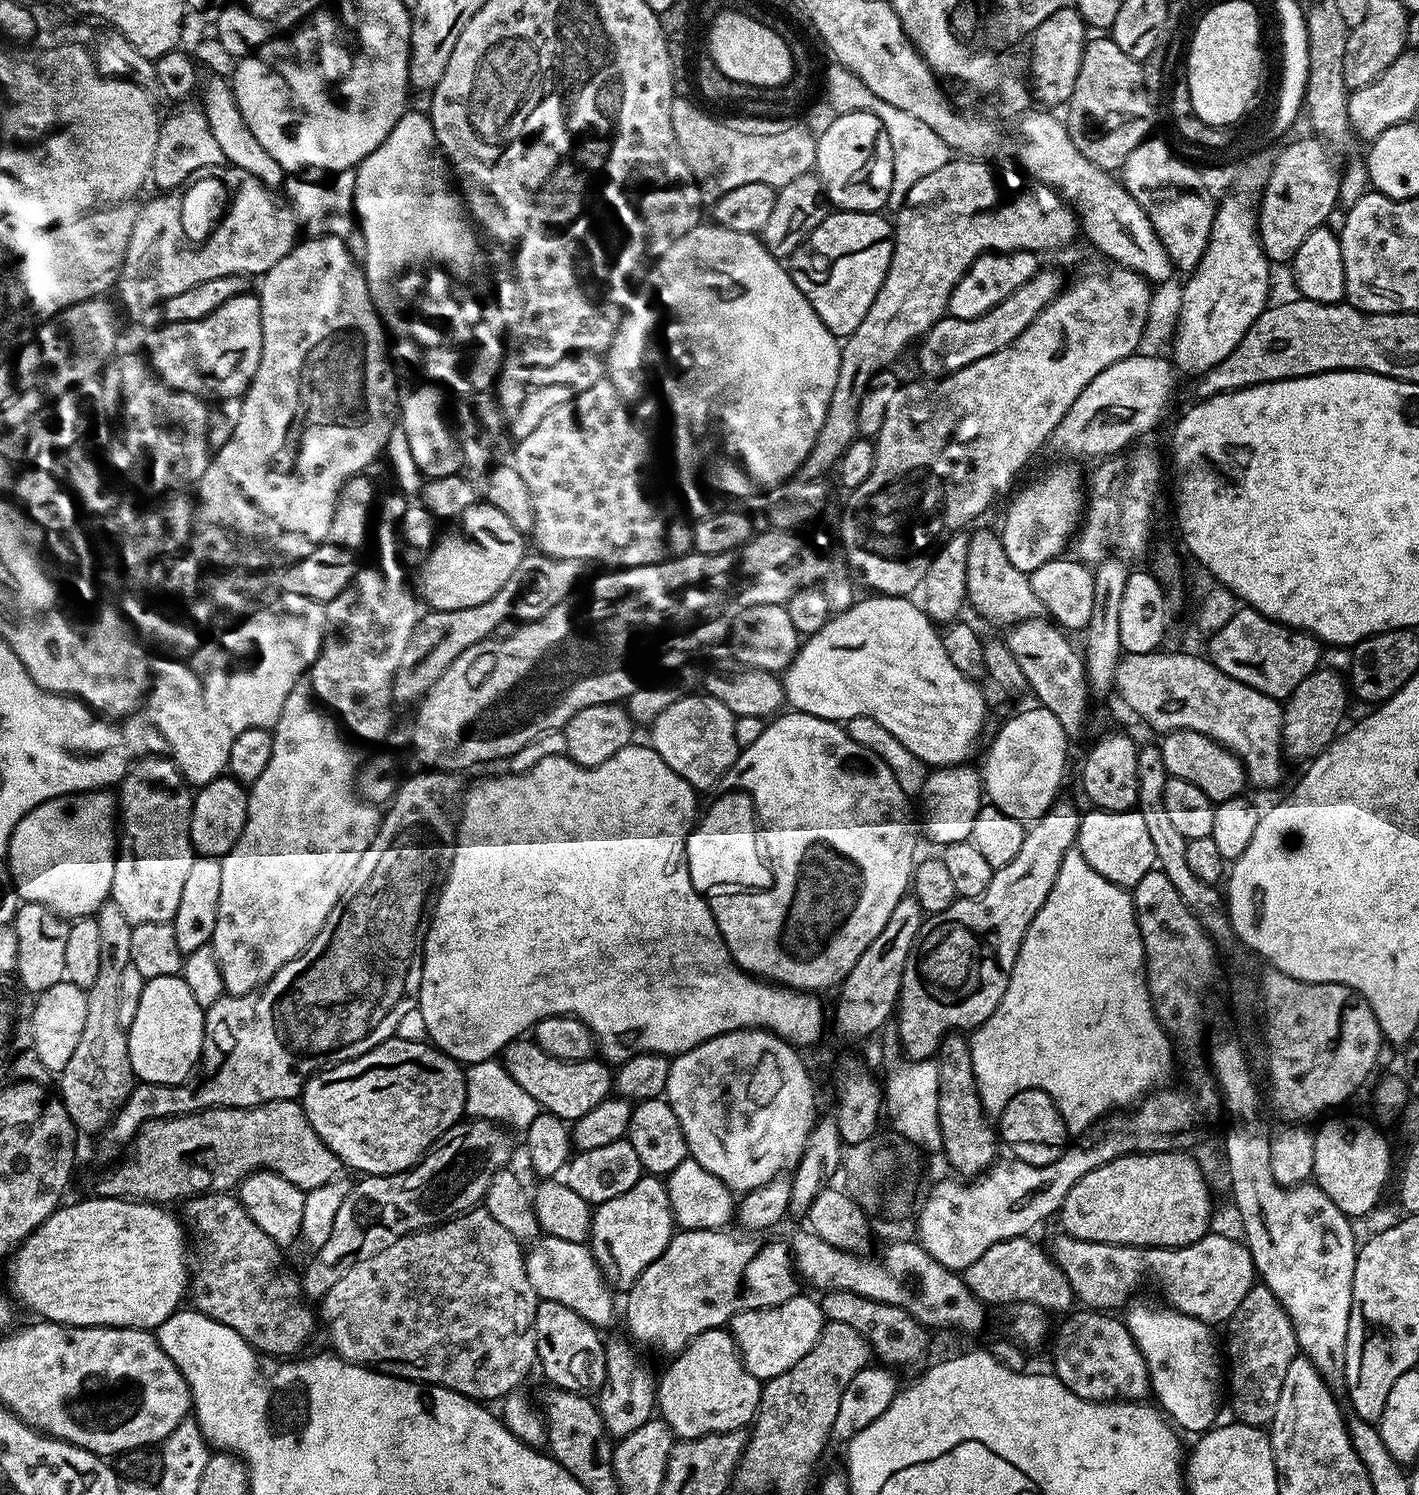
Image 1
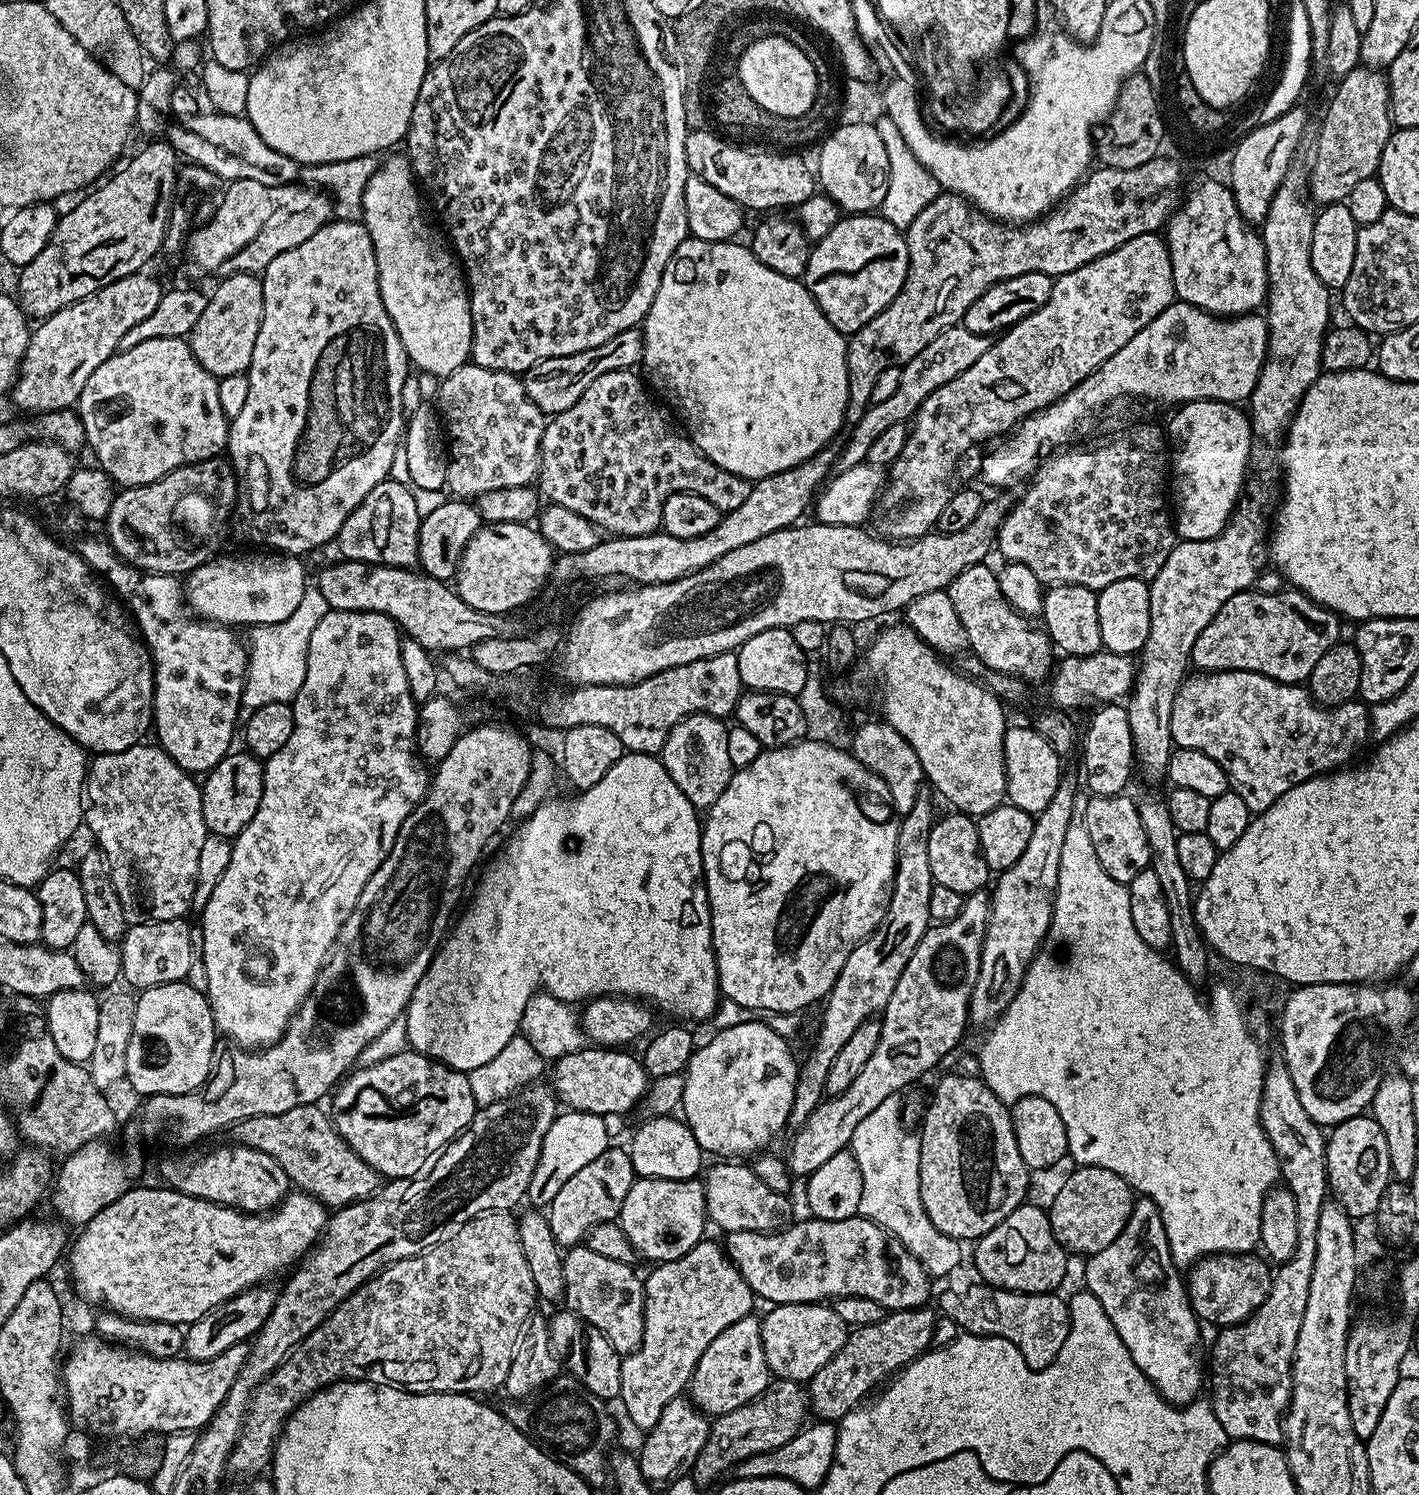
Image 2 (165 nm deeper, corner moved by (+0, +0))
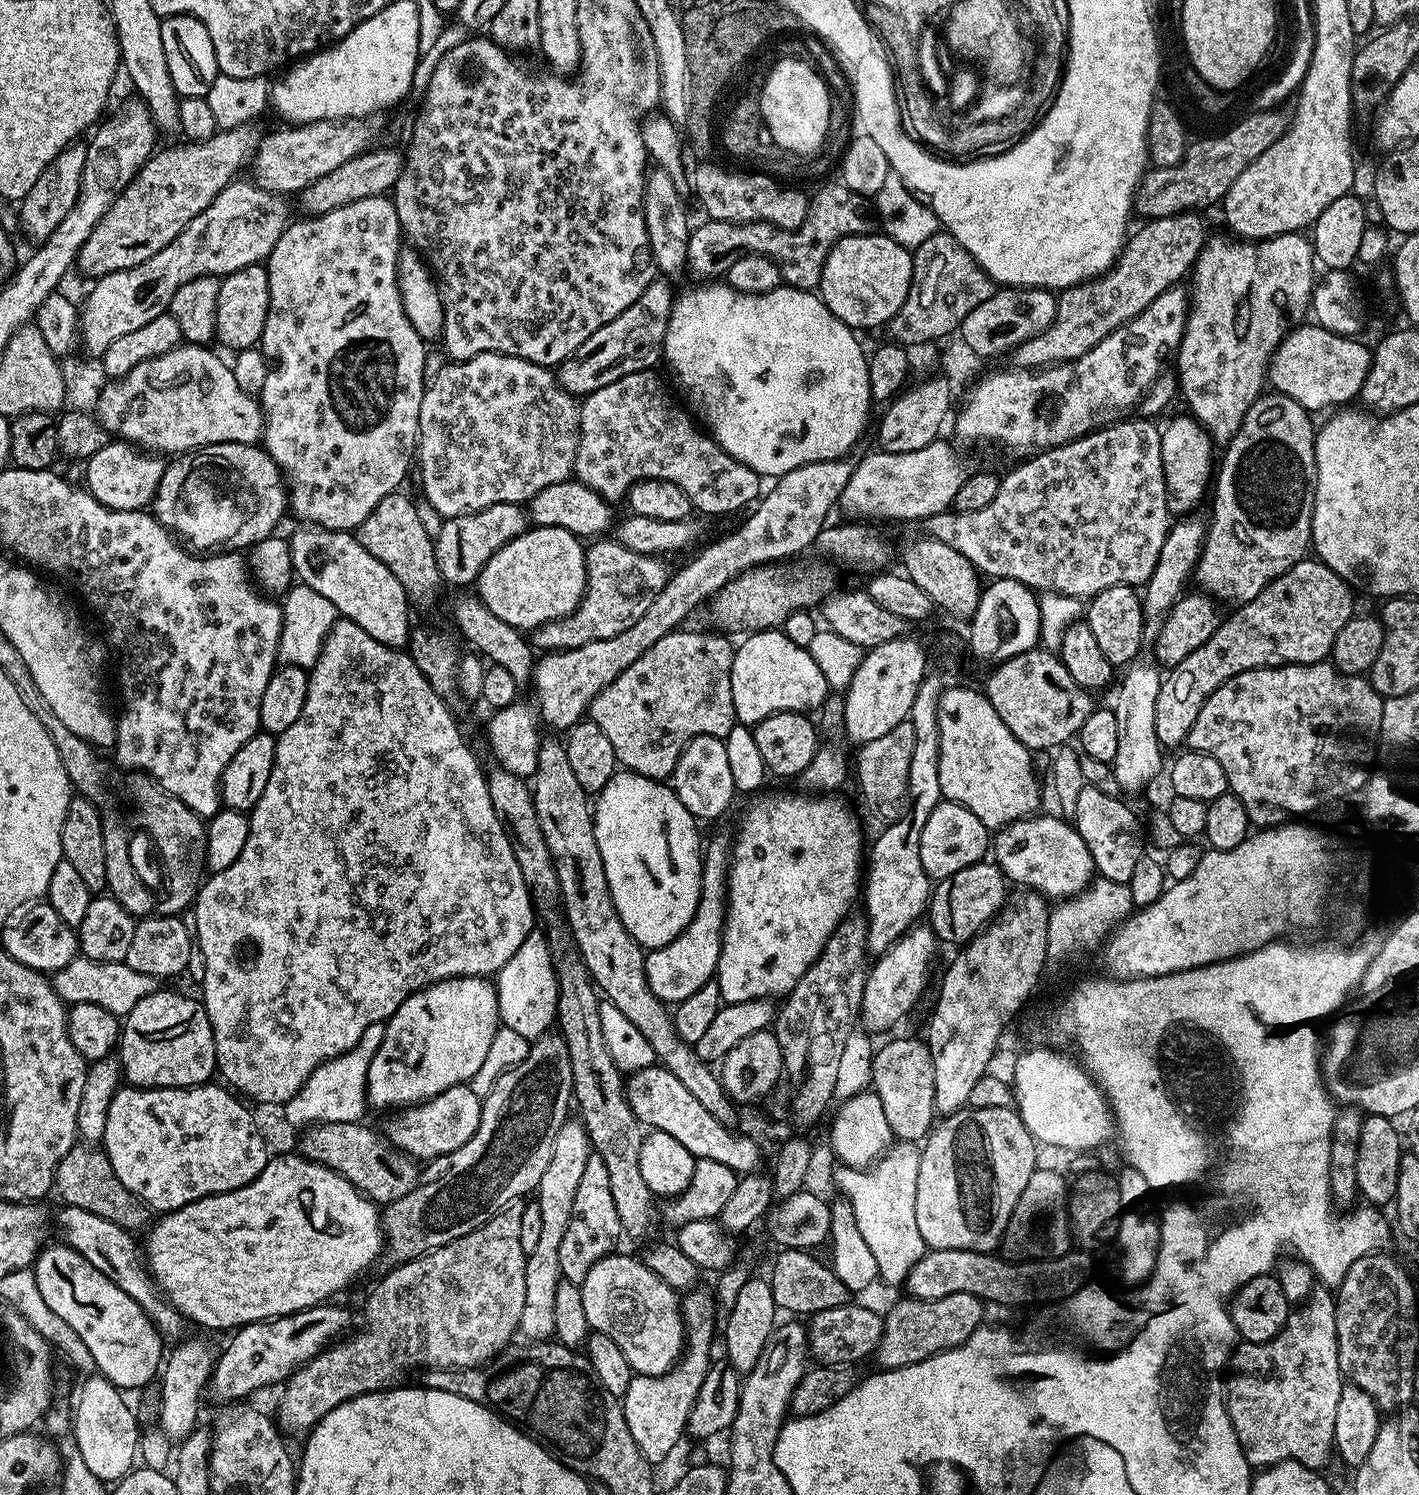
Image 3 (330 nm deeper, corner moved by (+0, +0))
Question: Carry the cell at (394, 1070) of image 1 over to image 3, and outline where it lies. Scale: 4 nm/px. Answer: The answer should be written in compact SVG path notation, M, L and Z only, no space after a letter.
M455 1084L433 1100L425 1100L422 1104L397 1111L393 1115L396 1117L382 1128L382 1132L395 1148L400 1148L407 1156L420 1162L431 1162L458 1150L458 1146L474 1138L474 1130L478 1130L480 1121L481 1103L481 1097L474 1094L471 1086Z

